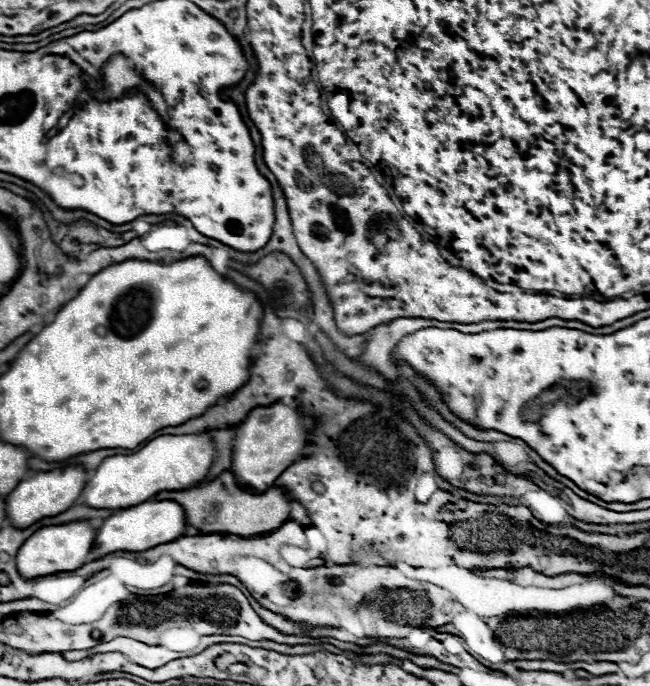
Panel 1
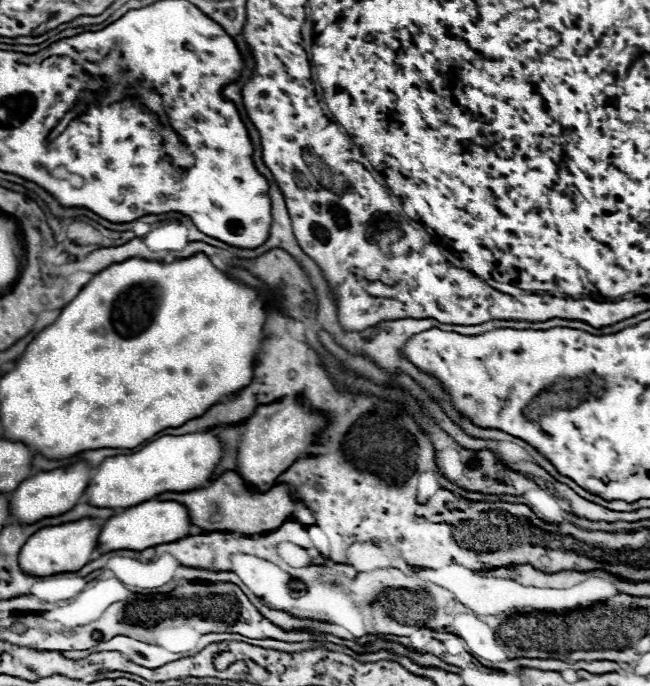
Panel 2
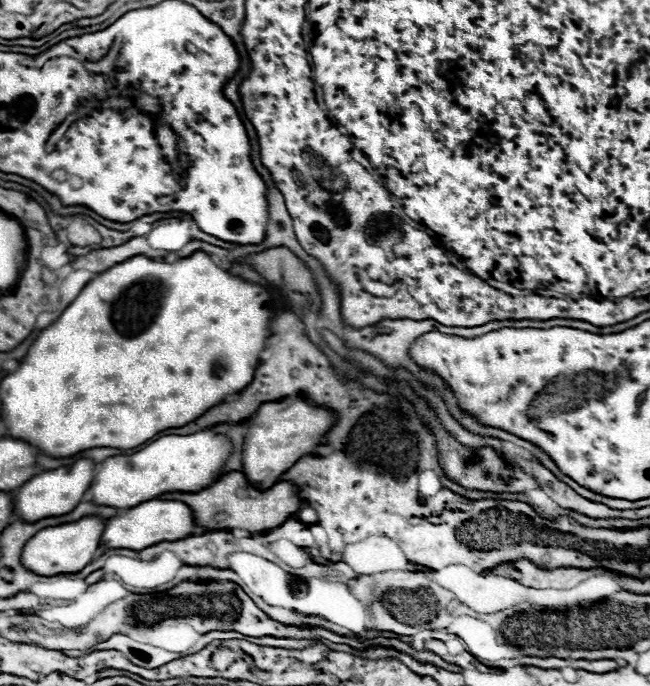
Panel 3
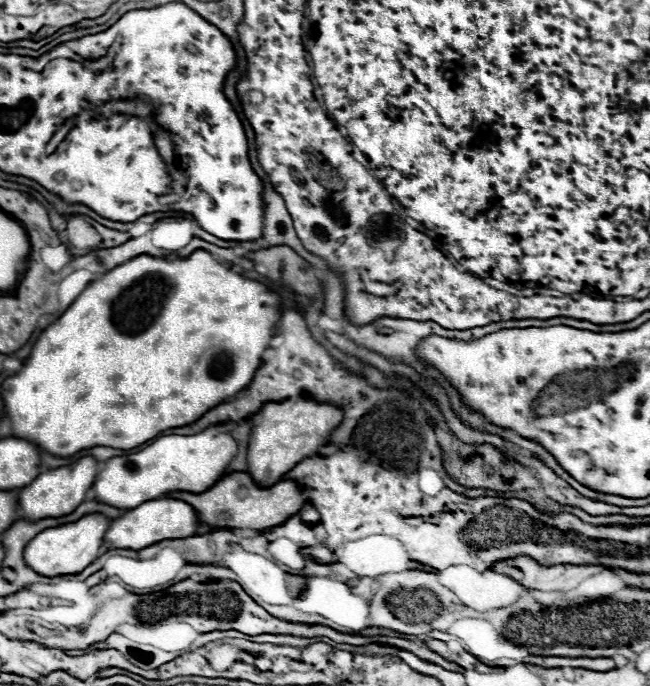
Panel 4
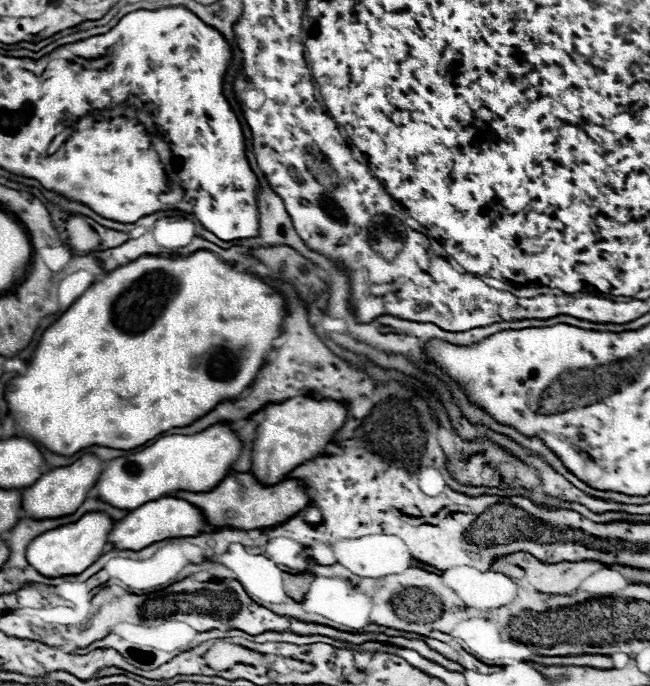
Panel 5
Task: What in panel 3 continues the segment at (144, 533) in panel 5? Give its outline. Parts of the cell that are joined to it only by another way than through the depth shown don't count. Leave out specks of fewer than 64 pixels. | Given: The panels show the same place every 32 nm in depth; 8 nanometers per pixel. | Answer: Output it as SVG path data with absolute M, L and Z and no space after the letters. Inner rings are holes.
M148 500L138 504L136 508L128 508L124 514L114 516L108 520L106 530L102 534L102 546L110 548L128 548L128 550L144 550L152 544L164 540L180 540L192 534L194 530L194 516L188 504L178 500Z

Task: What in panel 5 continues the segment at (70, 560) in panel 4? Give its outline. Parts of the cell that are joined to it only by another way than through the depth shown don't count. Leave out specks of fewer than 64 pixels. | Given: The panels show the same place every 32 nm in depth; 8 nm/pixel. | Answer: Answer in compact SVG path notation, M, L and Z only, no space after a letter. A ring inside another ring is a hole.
M88 512L74 524L66 524L36 536L36 540L32 540L26 550L26 558L38 572L44 572L44 576L50 578L82 574L104 554L104 546L108 544L108 534L112 526L114 522L106 512Z

